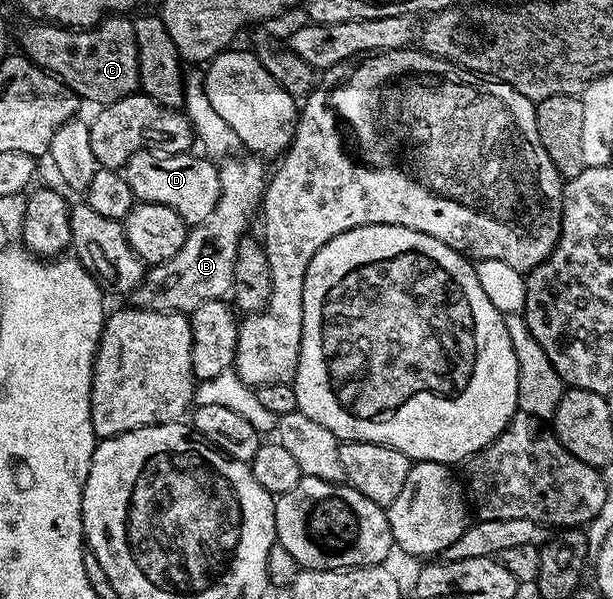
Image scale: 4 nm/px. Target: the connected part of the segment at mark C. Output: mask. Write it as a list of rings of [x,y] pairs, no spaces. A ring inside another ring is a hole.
[[[108,16],[87,28],[69,28],[36,20],[21,32],[19,49],[35,66],[49,70],[75,90],[77,98],[85,103],[117,102],[122,96],[137,93],[140,84],[138,44],[132,24],[133,19],[128,16]]]

